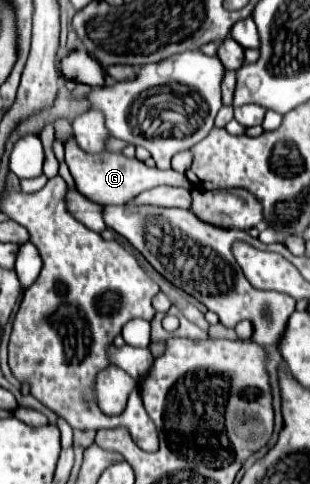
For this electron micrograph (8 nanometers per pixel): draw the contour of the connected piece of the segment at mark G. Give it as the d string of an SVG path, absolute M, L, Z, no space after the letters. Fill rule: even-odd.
M73 139L65 143L65 163L77 183L77 191L83 193L87 199L99 203L99 205L125 205L133 201L139 193L159 187L159 185L171 185L171 187L191 187L189 179L183 173L177 173L173 169L157 169L147 167L139 159L127 159L123 153L99 153L89 155L81 151Z

